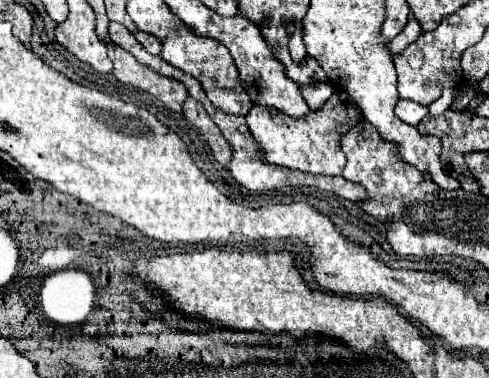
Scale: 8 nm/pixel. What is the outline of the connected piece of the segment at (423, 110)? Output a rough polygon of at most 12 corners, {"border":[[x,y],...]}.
{"border":[[400,100],[396,114],[416,126],[428,114],[428,106]]}

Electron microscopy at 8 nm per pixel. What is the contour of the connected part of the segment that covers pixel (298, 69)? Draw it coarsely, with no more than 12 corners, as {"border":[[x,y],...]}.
{"border":[[274,52],[286,66],[286,74],[298,82],[328,82],[310,56],[306,64],[294,64],[288,52]]}

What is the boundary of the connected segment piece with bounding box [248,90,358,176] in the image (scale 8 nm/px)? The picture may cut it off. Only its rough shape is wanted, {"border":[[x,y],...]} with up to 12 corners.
{"border":[[334,92],[322,108],[292,118],[254,104],[248,128],[270,164],[342,174],[342,108]]}

